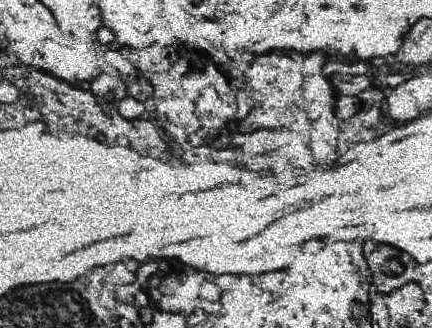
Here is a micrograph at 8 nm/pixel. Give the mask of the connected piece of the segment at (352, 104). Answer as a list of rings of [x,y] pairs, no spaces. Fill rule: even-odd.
[[[341,95],[336,102],[336,118],[338,120],[348,120],[359,110],[359,99],[357,96]]]

